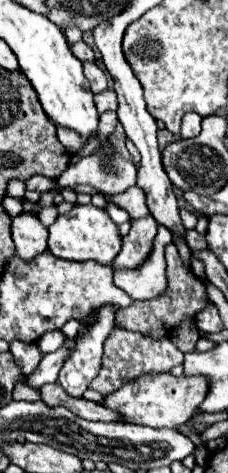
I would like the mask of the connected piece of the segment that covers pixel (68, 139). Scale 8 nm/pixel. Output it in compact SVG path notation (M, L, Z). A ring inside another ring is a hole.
M57 126L57 136L59 136L61 144L63 144L71 154L75 154L75 152L85 144L85 140L83 140L75 130L71 130L71 128Z

